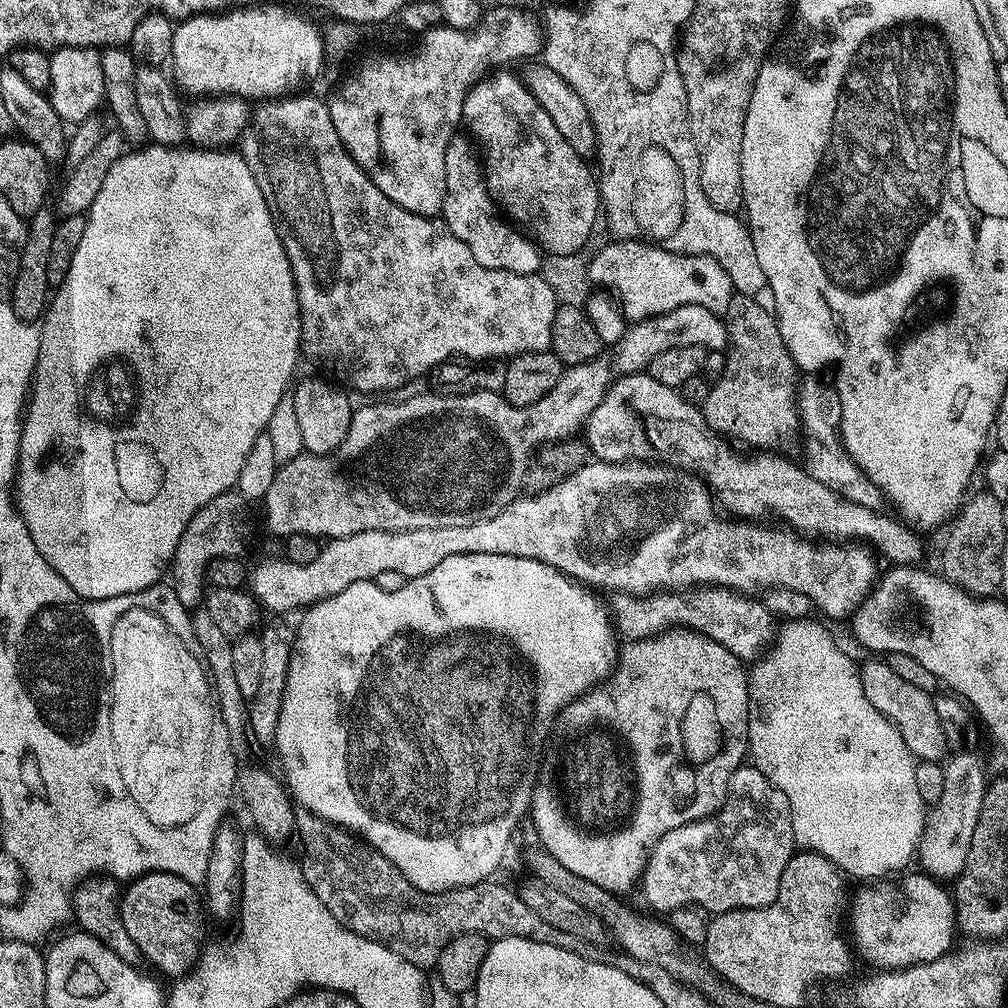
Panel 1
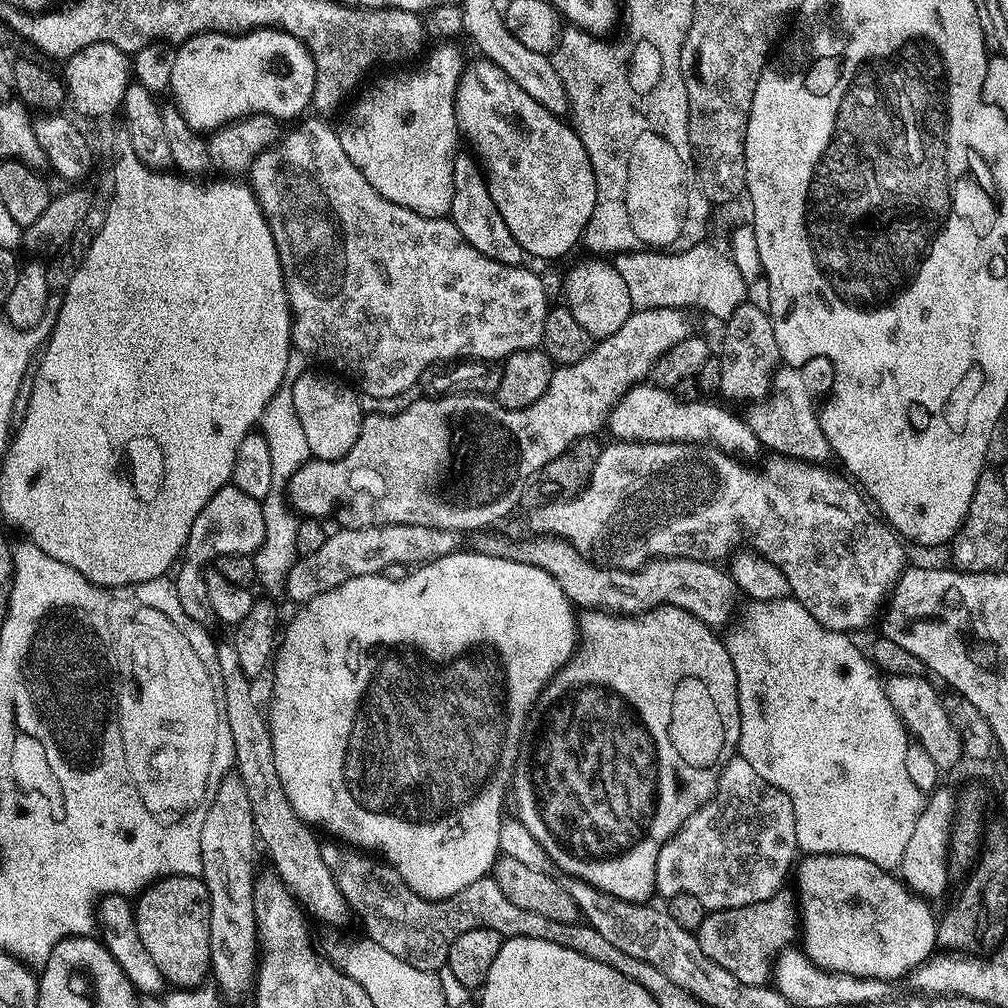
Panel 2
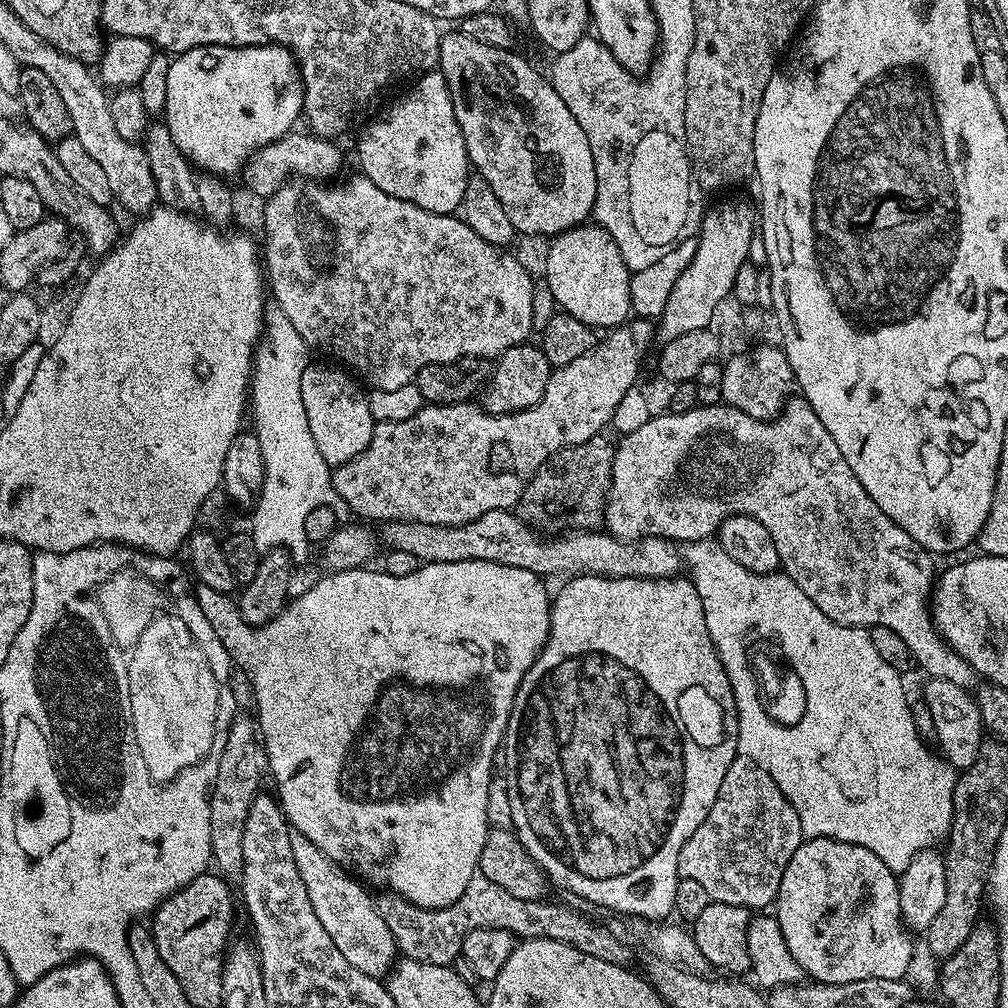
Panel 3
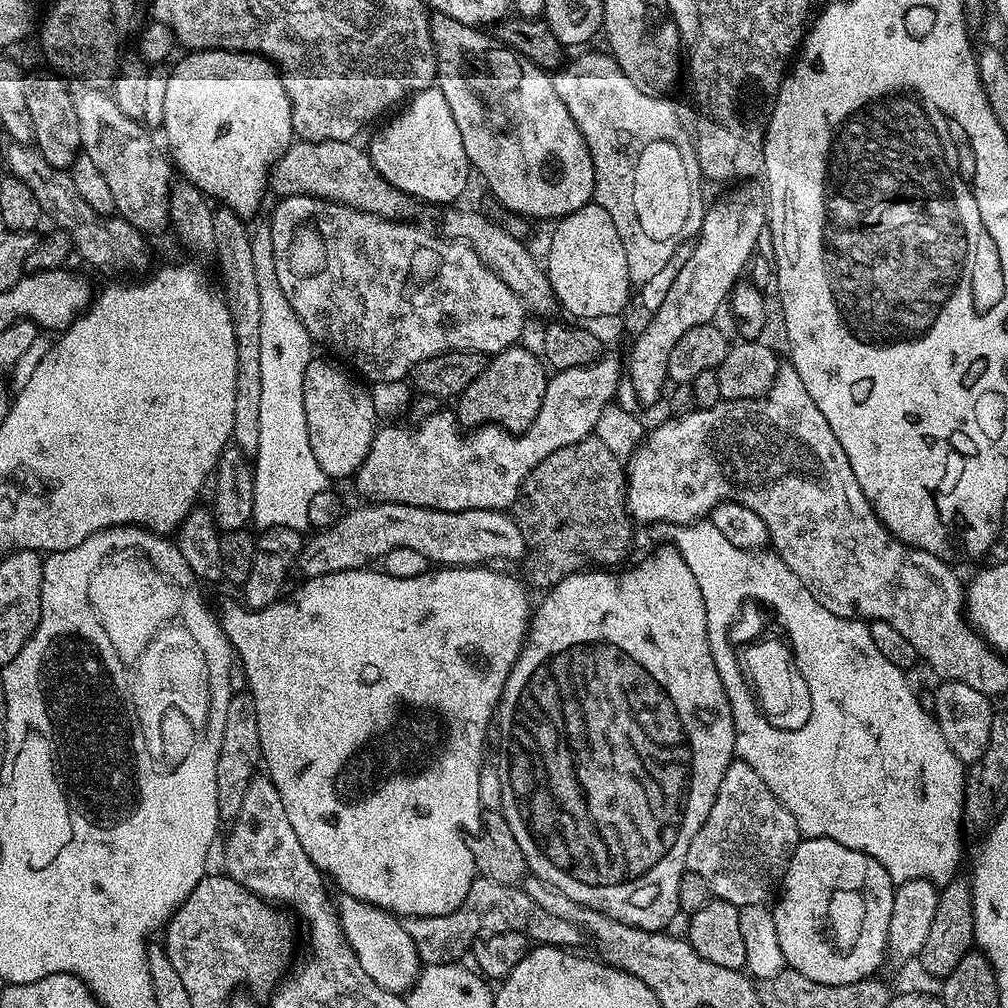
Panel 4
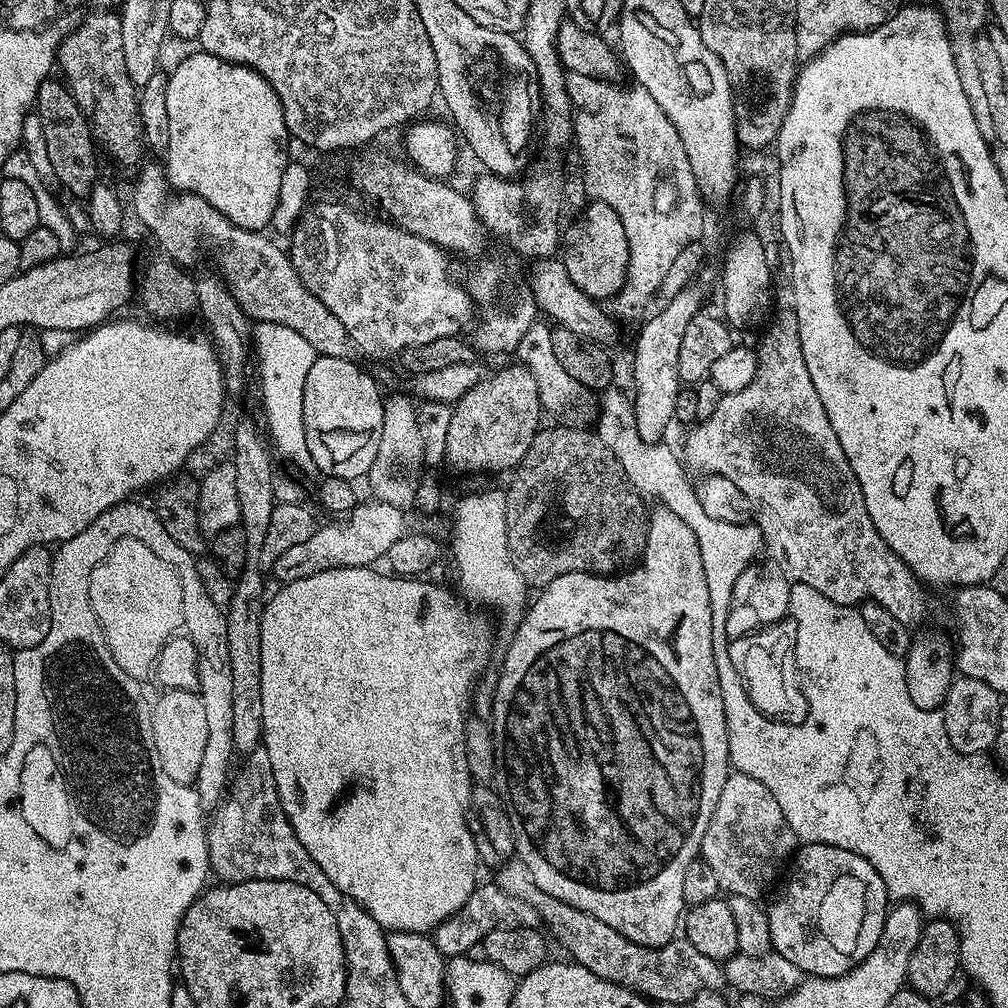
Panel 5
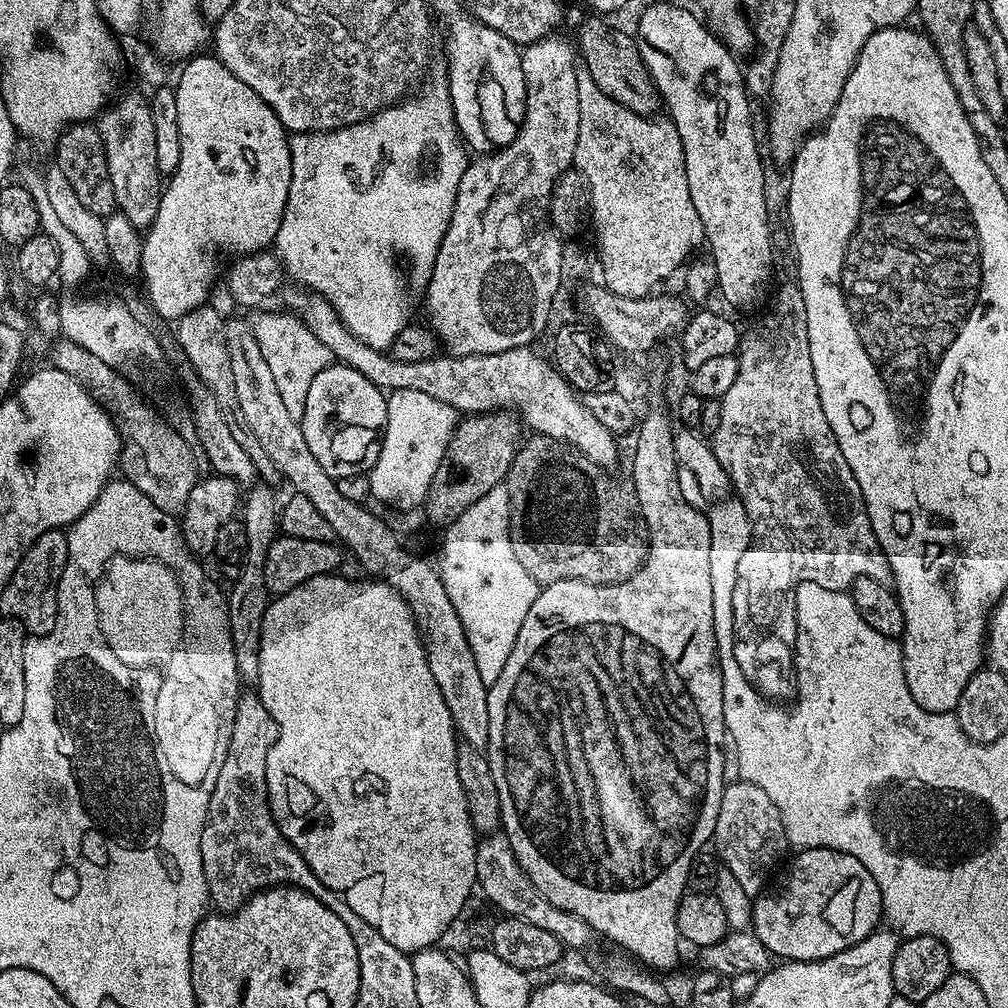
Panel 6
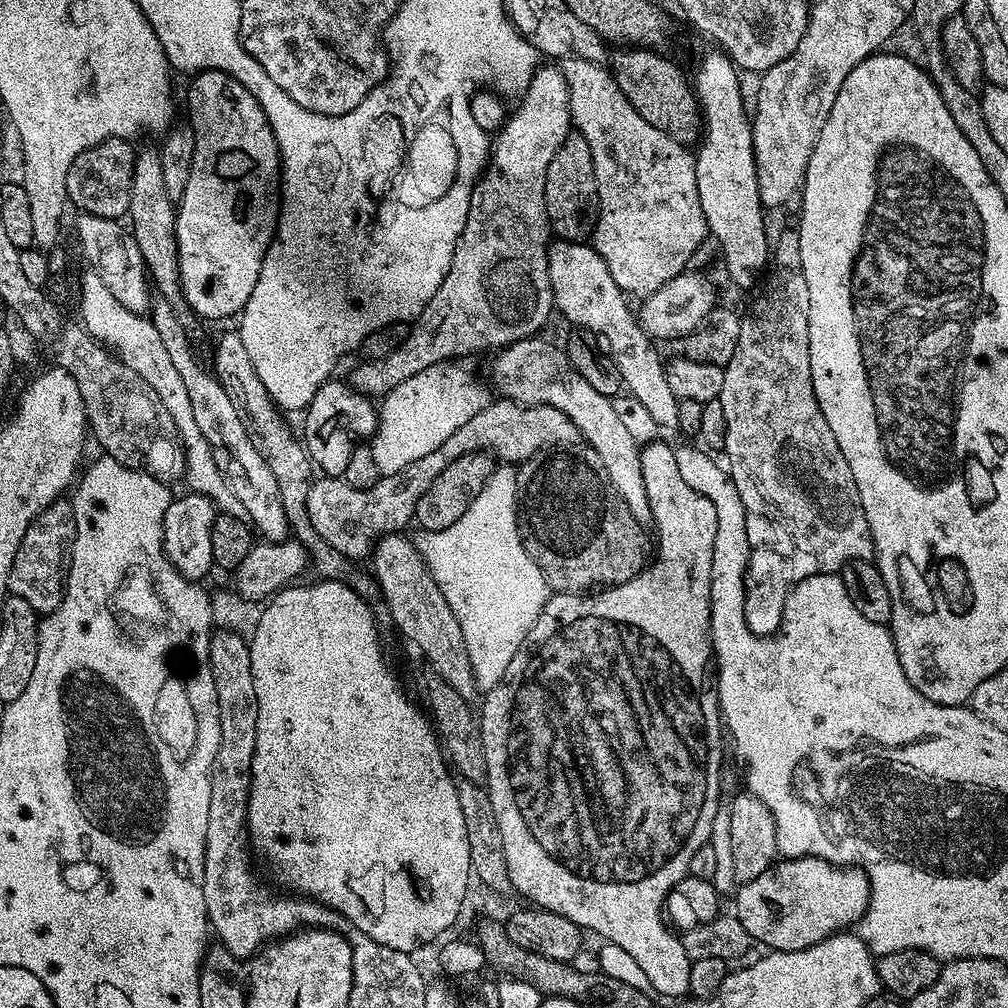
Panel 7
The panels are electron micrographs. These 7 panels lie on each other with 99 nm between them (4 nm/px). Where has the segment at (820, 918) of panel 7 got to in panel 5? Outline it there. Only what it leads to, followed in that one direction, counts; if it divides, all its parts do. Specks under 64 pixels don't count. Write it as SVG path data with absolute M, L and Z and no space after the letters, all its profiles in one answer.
M804 844L795 853L791 864L792 873L784 884L784 893L766 908L771 951L794 962L794 966L798 966L798 970L808 978L846 974L854 965L861 964L870 950L878 946L878 938L882 938L882 926L890 911L886 886L878 870L874 870L874 866L866 862L866 858L850 854L850 850L842 850L838 846Z

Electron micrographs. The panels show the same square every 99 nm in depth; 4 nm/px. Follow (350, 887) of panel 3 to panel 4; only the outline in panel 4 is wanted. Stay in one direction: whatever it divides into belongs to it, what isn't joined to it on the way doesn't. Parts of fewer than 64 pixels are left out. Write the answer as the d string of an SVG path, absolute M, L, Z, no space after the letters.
M341 895L338 900L338 915L344 937L350 942L362 970L374 978L378 986L387 992L404 994L416 985L422 971L420 956L414 946L414 938L406 934L404 920L384 908L363 904L352 896Z

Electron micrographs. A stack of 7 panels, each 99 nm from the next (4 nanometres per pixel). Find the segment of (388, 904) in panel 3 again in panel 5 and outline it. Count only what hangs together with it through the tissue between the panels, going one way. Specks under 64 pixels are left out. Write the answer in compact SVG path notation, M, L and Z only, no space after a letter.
M494 882L481 883L466 898L466 902L453 916L446 918L431 933L432 940L445 958L453 956L466 956L473 950L472 947L483 945L486 934L494 930L514 930L515 928L541 927L538 914L532 906L522 902L522 898L514 898L512 894L506 894Z

